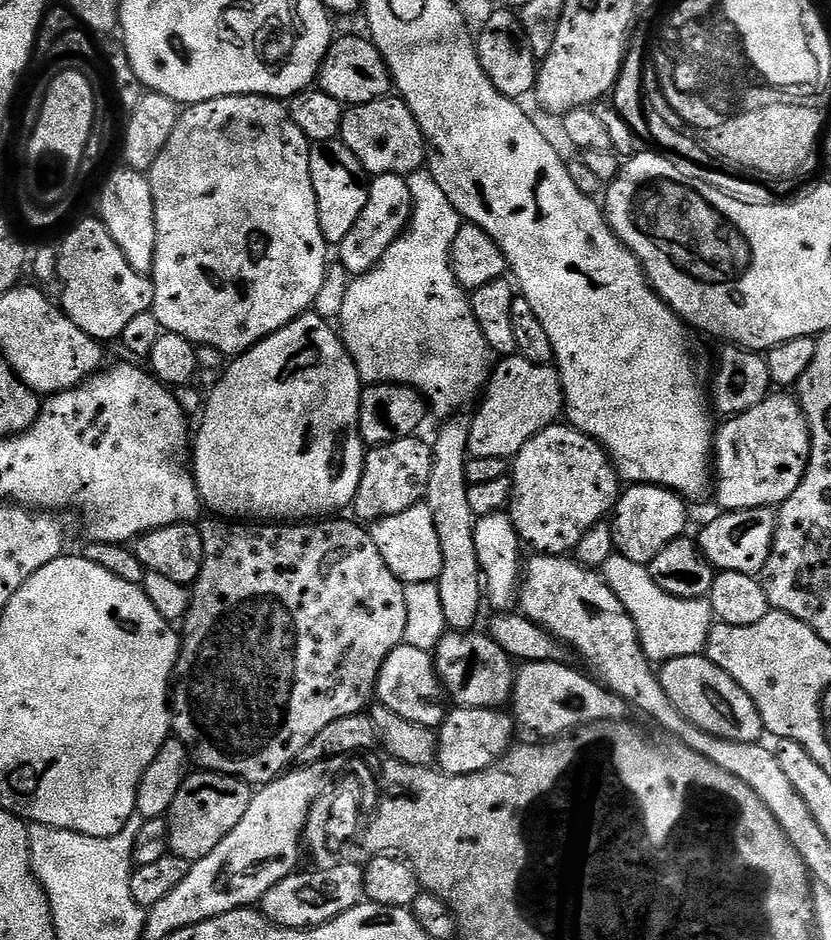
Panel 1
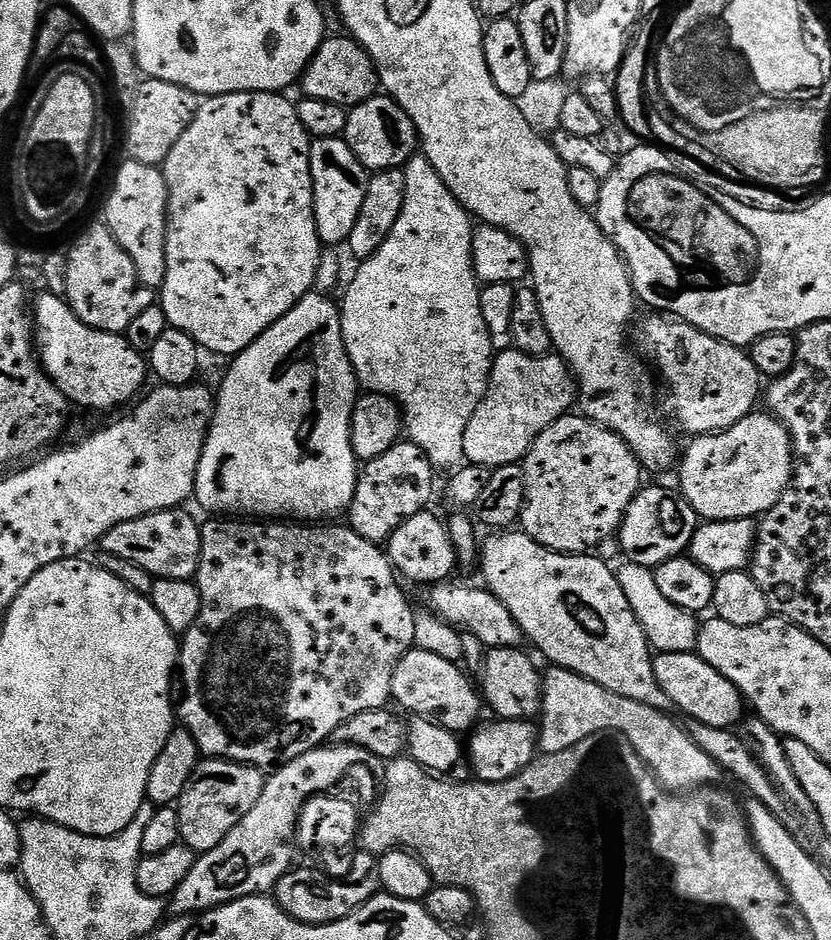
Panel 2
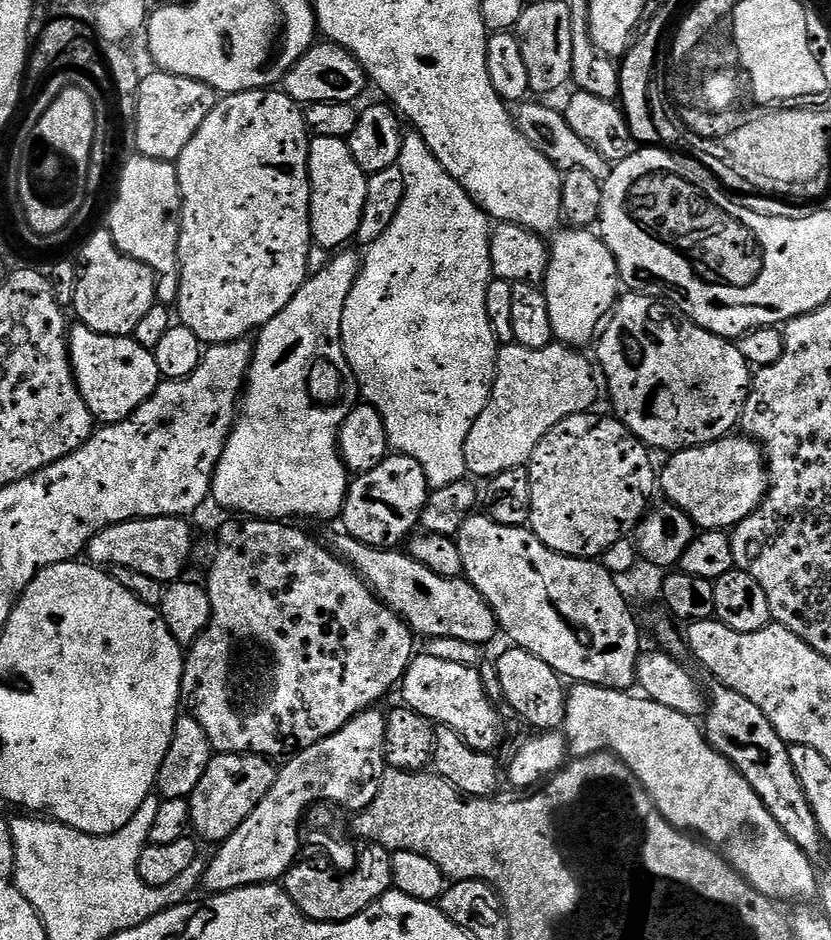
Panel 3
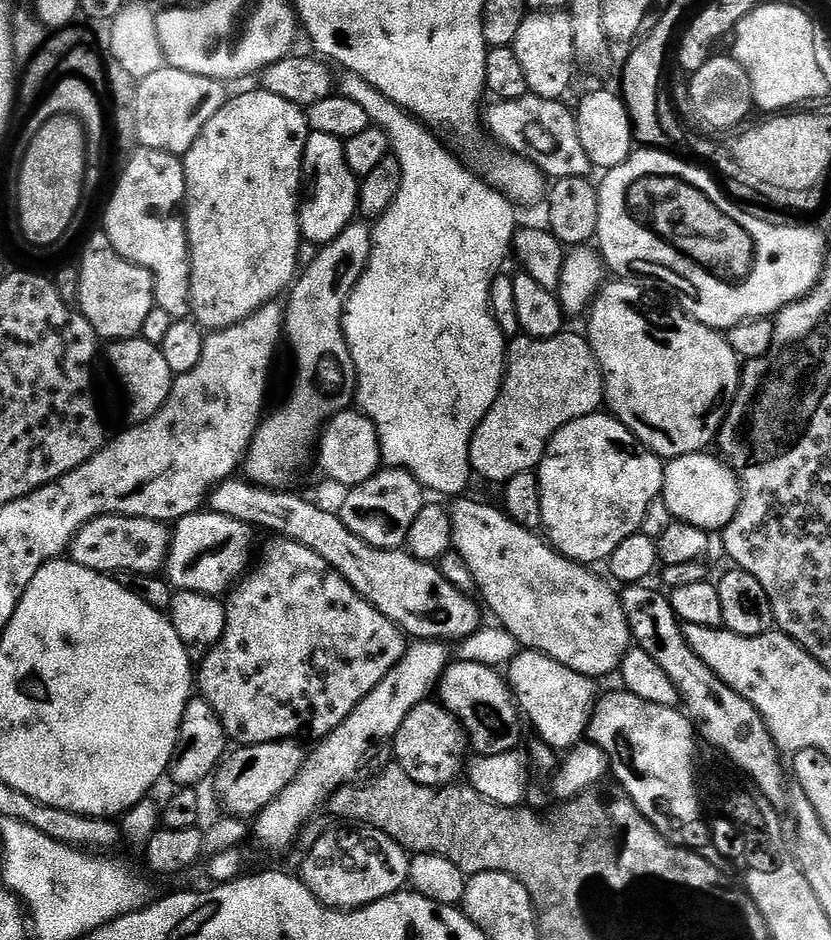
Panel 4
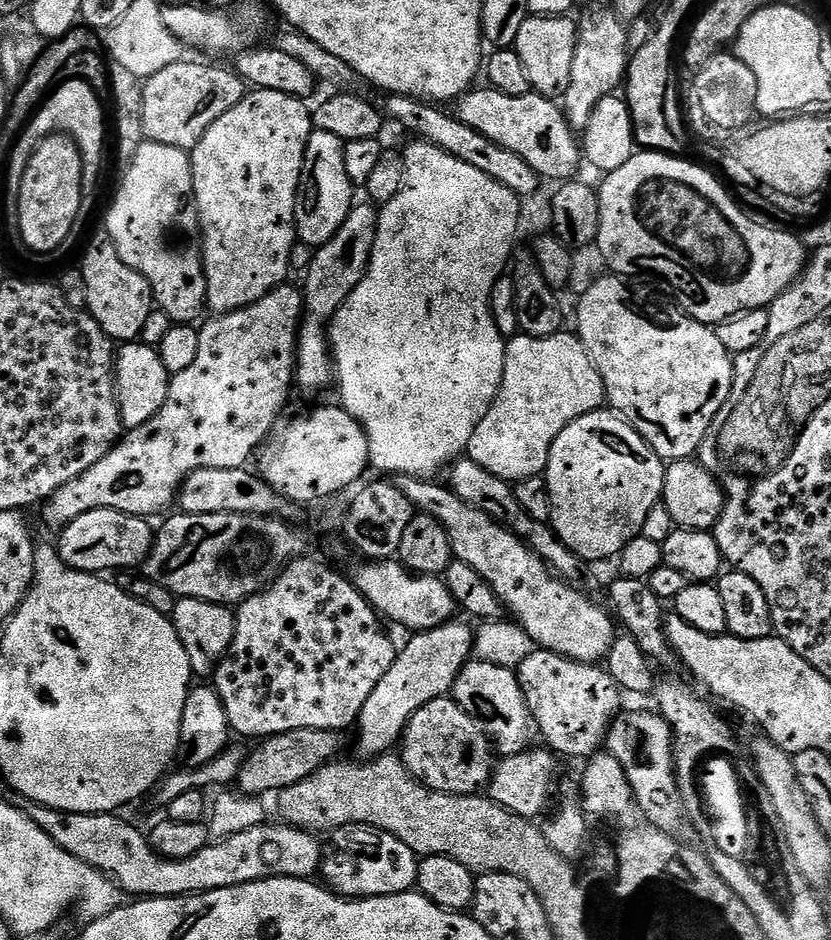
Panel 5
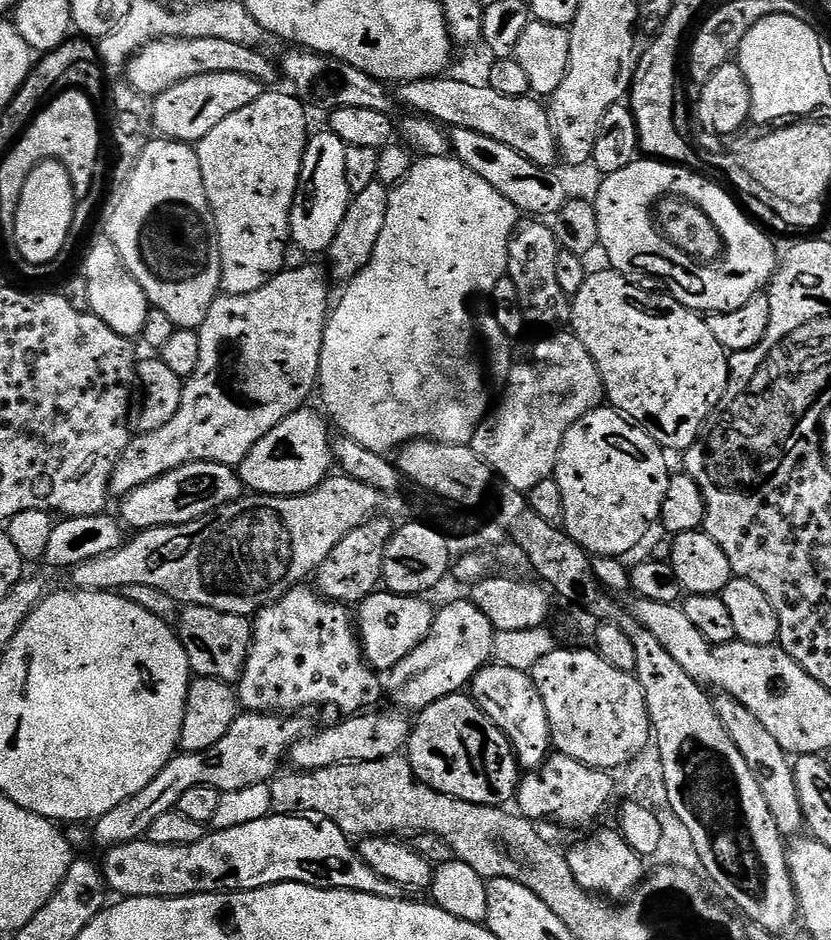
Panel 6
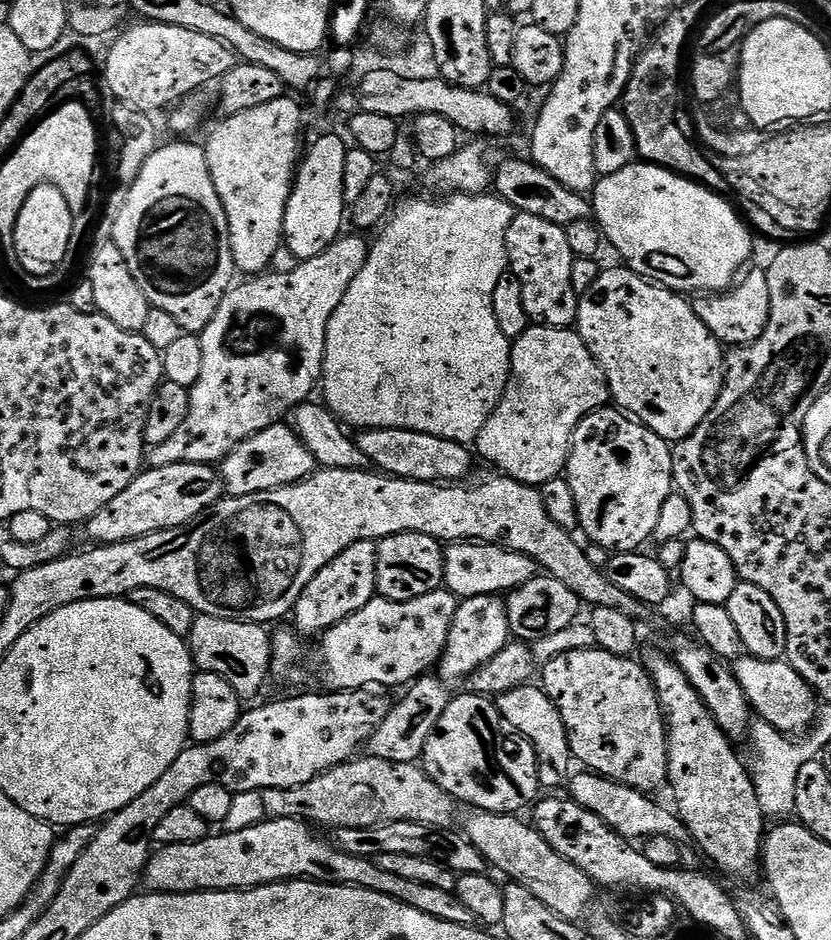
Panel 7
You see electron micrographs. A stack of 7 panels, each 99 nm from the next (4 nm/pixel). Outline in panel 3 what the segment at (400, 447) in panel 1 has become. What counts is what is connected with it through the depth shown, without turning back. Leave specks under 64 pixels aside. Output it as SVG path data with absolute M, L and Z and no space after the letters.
M400 453L390 454L374 470L361 473L349 483L347 500L340 515L340 522L343 522L345 526L343 529L347 535L352 536L355 540L362 541L366 545L372 547L397 547L419 525L421 512L428 501L429 491L428 479L417 459Z

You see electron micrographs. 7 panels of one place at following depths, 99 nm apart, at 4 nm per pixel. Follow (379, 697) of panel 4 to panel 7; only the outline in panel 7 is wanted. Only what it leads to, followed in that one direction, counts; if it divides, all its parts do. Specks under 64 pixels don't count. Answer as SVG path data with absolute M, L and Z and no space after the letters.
M470 596L461 599L444 653L440 655L439 679L444 682L463 681L486 666L486 662L490 662L490 658L494 658L494 654L498 654L509 642L508 605L500 596Z

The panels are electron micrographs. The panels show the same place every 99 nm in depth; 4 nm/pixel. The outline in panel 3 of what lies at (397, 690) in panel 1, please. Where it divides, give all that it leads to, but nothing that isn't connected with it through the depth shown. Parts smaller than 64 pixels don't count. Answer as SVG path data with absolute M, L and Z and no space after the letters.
M427 654L413 655L398 685L403 707L431 720L433 725L452 728L474 750L495 753L500 744L500 716L484 689L484 680L475 667L458 662L442 662Z

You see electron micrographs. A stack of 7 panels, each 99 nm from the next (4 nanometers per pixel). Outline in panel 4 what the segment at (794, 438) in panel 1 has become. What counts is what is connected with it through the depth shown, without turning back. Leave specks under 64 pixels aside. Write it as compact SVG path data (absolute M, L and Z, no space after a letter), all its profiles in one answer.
M700 451L675 457L665 463L662 504L664 500L673 521L715 534L730 523L738 510L740 482L736 479L735 472L719 455L708 455L707 451Z

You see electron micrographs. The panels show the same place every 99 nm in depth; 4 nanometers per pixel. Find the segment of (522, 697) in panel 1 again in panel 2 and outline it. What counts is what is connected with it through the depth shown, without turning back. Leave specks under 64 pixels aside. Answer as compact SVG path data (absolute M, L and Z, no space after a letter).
M552 666L547 670L549 672L545 671L542 676L544 693L538 717L538 748L541 753L548 748L556 748L559 752L570 750L586 738L599 736L601 732L615 732L630 742L657 781L673 793L688 794L721 783L722 773L714 758L702 751L687 727L671 720L673 717L669 713L622 698L598 686L598 682L590 682L565 668Z

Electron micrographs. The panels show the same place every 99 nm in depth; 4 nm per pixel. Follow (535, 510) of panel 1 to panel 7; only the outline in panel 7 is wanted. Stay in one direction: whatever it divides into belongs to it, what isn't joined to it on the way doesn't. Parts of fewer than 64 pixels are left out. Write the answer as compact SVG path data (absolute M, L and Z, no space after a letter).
M612 406L598 408L576 427L572 450L568 453L566 479L570 490L574 490L574 502L578 502L579 531L585 532L595 547L606 548L609 553L634 552L653 539L652 531L658 526L662 502L674 491L672 448L662 437L623 411Z

